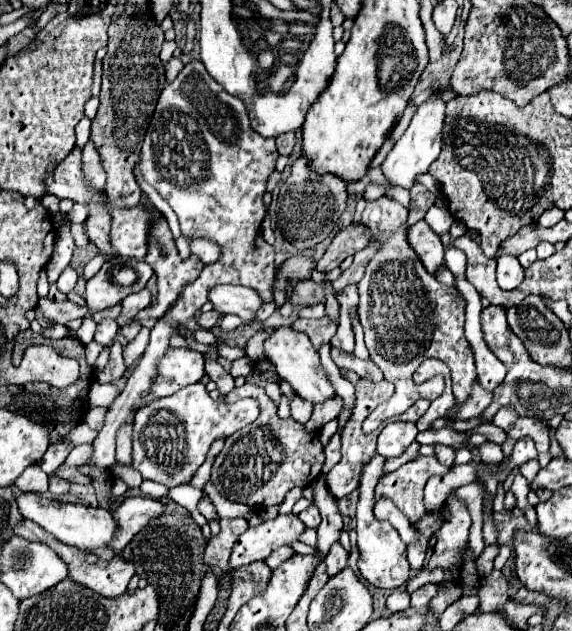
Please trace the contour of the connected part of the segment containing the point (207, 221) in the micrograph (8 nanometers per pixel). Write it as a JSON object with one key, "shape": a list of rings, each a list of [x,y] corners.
{"shape":[[[192,59],[160,93],[142,143],[138,163],[140,175],[170,203],[178,215],[182,235],[214,241],[220,247],[220,257],[214,263],[206,263],[198,279],[186,283],[180,297],[160,319],[156,319],[144,355],[132,369],[124,391],[108,407],[104,427],[92,441],[90,461],[78,469],[112,467],[118,429],[134,423],[136,407],[150,395],[158,377],[158,361],[170,349],[172,335],[178,335],[180,327],[188,327],[200,307],[208,301],[212,287],[246,285],[260,291],[266,303],[272,301],[272,281],[276,275],[274,247],[262,239],[260,225],[266,213],[262,195],[266,193],[266,181],[274,171],[278,157],[276,141],[252,131],[248,109],[242,99],[224,91],[224,87],[208,75],[202,61]]]}

